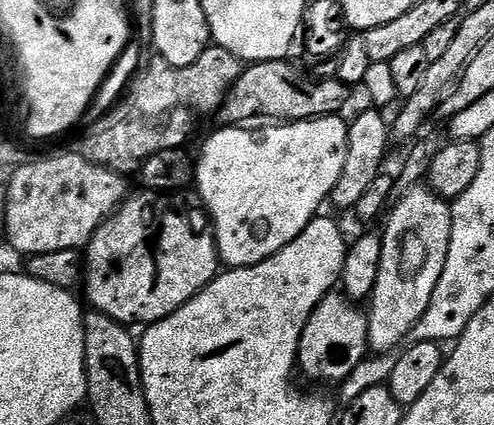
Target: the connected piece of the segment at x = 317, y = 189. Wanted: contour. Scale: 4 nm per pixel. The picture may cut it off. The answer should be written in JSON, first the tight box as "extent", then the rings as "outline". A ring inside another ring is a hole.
{"extent":[194,116,348,269],"outline":[[[343,116],[335,117],[313,117],[310,121],[289,121],[287,123],[269,124],[269,129],[256,129],[252,127],[220,127],[217,133],[209,139],[201,151],[198,153],[198,164],[194,178],[195,188],[198,196],[204,201],[205,206],[211,216],[213,226],[216,231],[216,249],[220,252],[220,260],[225,266],[234,269],[245,269],[251,265],[262,263],[267,257],[273,257],[282,247],[286,247],[294,238],[312,222],[313,217],[321,212],[320,204],[327,202],[332,195],[332,189],[338,183],[342,175],[342,167],[346,163],[348,155],[348,126],[347,120],[343,121]]]}

